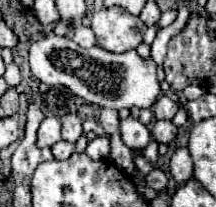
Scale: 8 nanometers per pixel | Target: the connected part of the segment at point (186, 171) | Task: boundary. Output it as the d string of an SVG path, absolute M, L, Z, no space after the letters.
M177 147L171 155L171 175L179 185L193 177L193 161L187 147Z

